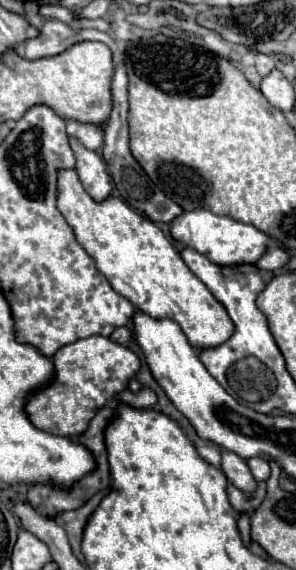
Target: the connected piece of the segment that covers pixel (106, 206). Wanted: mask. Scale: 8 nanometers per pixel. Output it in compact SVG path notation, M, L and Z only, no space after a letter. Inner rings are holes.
M74 170L58 172L58 210L74 230L82 248L96 260L98 270L106 276L110 286L140 312L158 320L174 320L188 342L198 350L216 348L232 336L234 322L226 308L190 272L182 256L152 220L134 212L118 198L108 198L100 204L94 202L82 188Z

